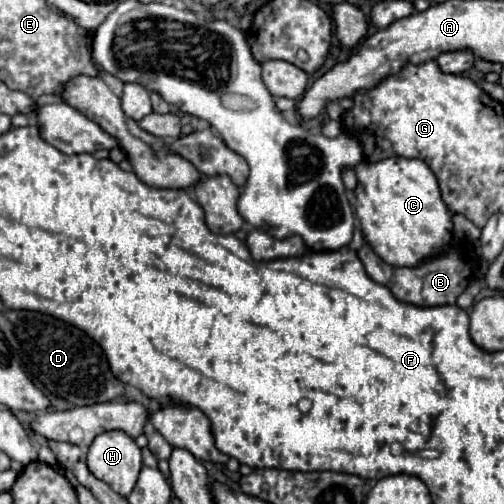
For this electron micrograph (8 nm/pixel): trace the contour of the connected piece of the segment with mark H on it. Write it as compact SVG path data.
M123 430L99 434L87 452L89 472L121 496L131 494L142 465L141 448Z

